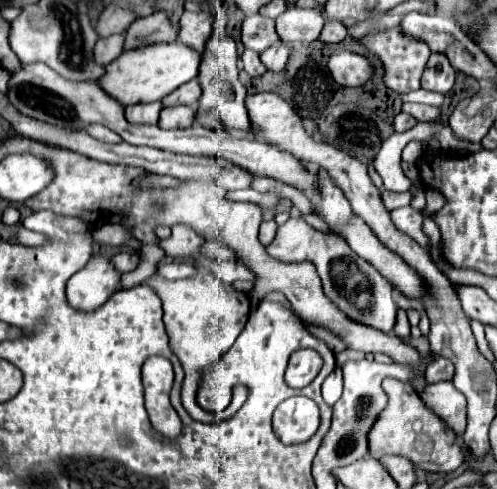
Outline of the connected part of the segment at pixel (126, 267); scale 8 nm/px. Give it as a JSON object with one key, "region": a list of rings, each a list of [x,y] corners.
{"region":[[[120,252],[116,256],[112,256],[112,266],[116,266],[116,270],[120,274],[124,272],[132,272],[140,262],[140,256],[136,252]]]}

